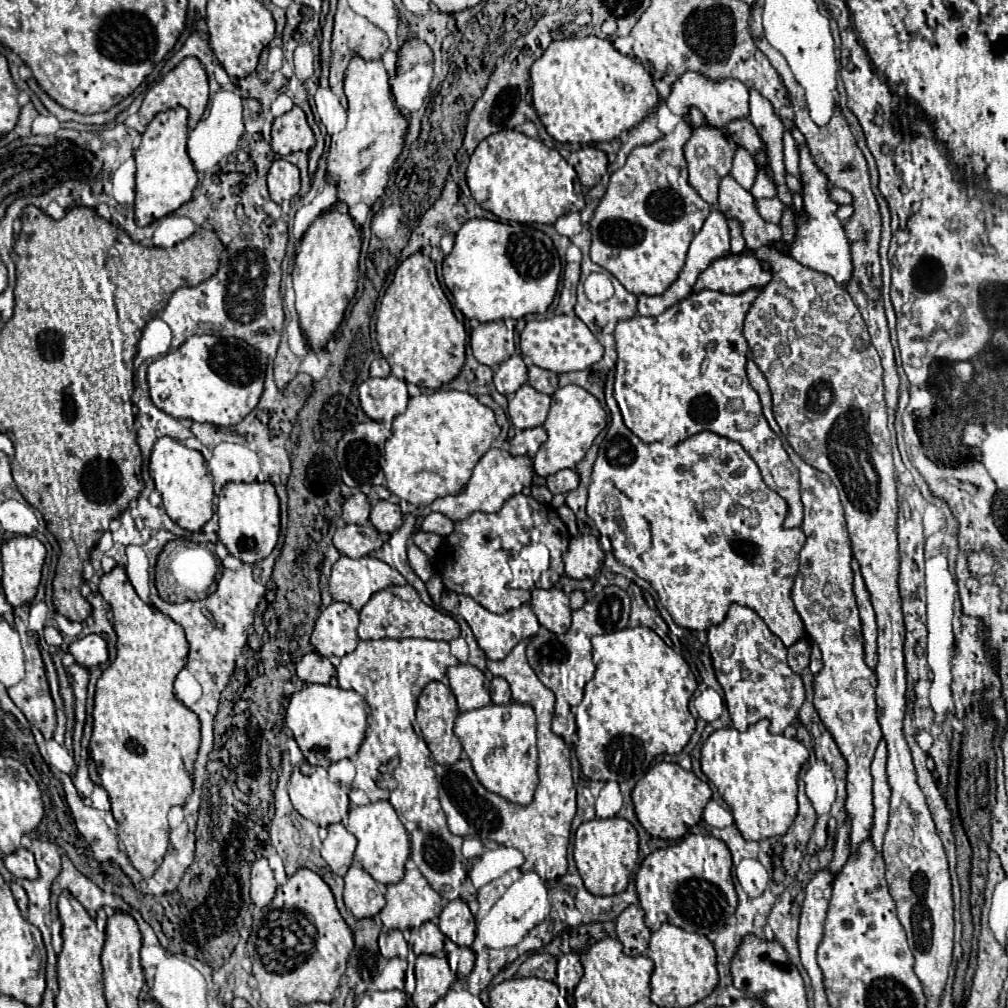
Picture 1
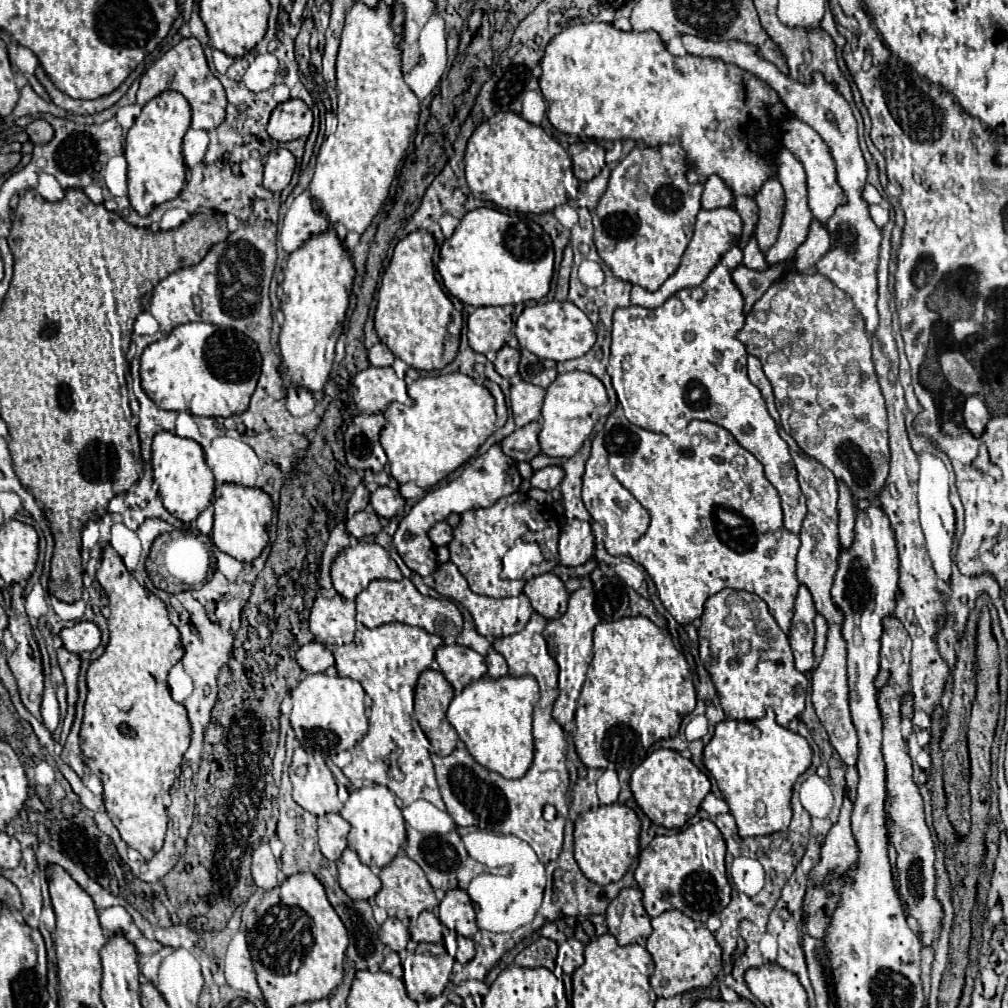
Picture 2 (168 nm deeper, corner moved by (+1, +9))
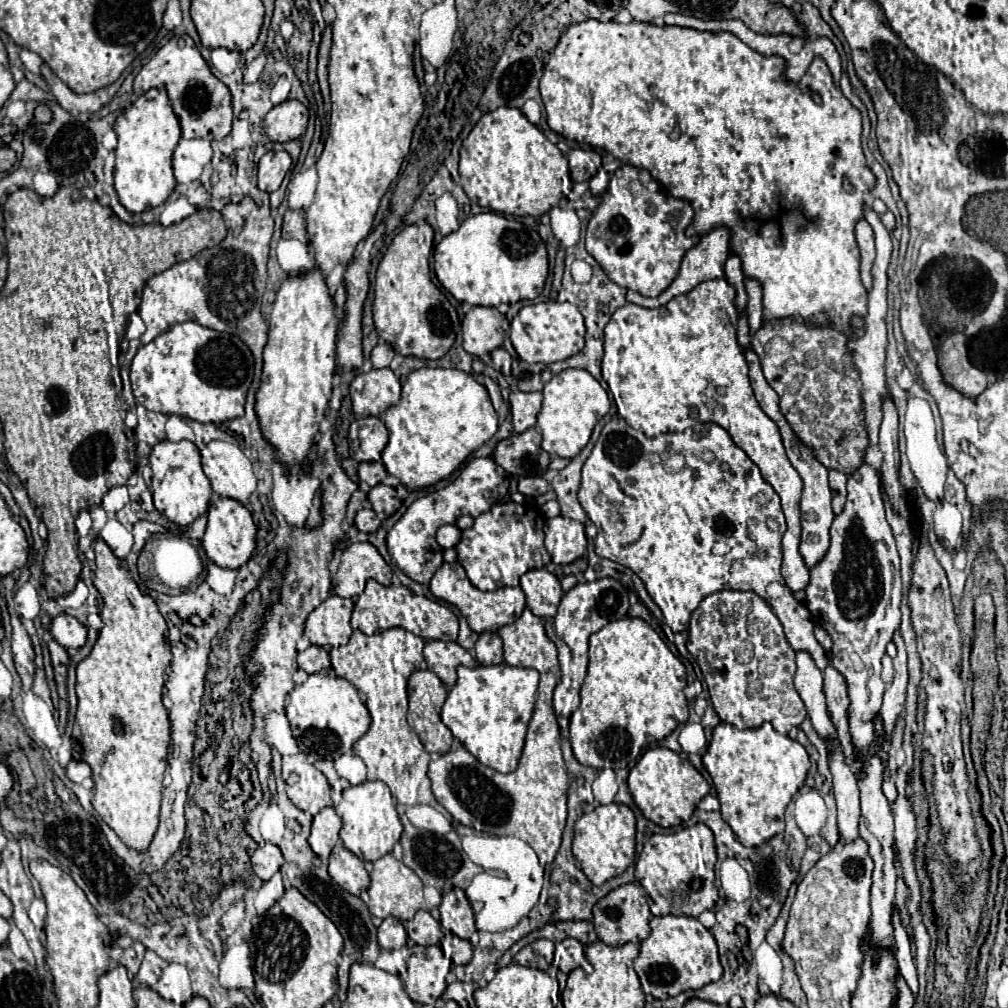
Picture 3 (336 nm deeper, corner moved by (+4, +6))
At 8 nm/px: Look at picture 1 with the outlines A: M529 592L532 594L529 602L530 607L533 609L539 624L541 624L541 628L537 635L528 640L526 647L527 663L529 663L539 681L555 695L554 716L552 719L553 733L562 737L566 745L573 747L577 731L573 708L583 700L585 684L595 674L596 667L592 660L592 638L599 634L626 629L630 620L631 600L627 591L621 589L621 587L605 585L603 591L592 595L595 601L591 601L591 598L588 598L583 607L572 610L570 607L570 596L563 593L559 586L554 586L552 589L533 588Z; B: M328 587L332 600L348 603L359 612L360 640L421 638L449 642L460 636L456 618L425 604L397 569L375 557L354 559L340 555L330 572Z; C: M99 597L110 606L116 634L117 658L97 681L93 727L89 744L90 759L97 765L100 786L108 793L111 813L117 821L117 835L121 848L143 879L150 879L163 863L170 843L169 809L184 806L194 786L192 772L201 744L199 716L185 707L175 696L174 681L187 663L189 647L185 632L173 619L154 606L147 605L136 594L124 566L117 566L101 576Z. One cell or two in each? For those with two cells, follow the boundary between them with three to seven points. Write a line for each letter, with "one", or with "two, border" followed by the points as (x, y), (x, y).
A: two, border (572, 610), (570, 625), (564, 632), (555, 633), (543, 627), (541, 628)
B: two, border (406, 584), (395, 584), (378, 590), (357, 611)
C: one

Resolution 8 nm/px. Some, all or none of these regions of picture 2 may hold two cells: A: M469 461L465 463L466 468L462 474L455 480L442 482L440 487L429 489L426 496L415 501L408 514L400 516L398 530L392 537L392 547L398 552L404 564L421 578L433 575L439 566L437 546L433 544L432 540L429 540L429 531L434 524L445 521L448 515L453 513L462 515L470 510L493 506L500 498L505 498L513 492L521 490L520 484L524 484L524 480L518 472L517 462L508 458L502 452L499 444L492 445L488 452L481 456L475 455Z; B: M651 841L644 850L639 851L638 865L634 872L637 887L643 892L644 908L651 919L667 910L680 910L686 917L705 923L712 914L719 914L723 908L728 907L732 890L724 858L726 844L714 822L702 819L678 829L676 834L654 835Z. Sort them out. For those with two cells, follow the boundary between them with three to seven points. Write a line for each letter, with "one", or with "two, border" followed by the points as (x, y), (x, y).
A: one
B: one

